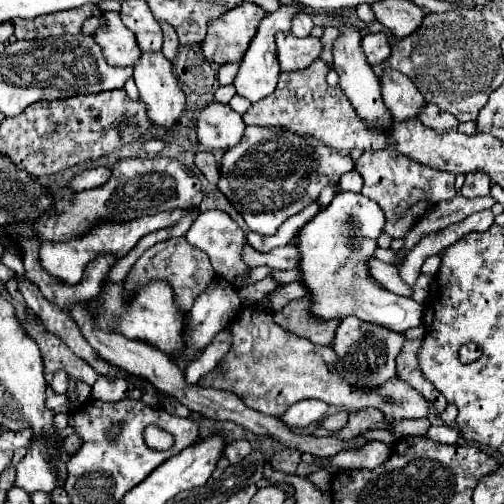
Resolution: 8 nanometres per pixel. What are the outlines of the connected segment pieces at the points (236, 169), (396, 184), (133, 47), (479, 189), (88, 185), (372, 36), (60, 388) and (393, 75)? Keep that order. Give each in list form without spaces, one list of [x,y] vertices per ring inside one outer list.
[[[246,127],[244,131],[244,139],[236,145],[236,147],[230,147],[222,161],[220,161],[220,183],[218,183],[218,189],[226,195],[226,199],[234,205],[234,209],[244,217],[246,225],[250,227],[250,231],[256,231],[260,235],[274,235],[280,227],[280,223],[284,223],[288,217],[300,213],[304,207],[308,207],[312,201],[316,201],[316,197],[320,195],[320,191],[326,187],[326,185],[338,185],[340,183],[340,177],[348,171],[354,169],[354,161],[350,157],[348,151],[328,151],[328,147],[324,147],[322,143],[316,143],[316,139],[312,139],[312,135],[292,135],[292,131],[284,131],[284,127]]]
[[[392,149],[364,151],[362,157],[356,161],[356,171],[364,179],[362,195],[374,199],[382,207],[382,211],[386,211],[384,233],[388,233],[394,239],[404,237],[436,203],[448,201],[456,195],[452,173],[420,165]]]
[[[104,11],[100,15],[100,25],[94,31],[94,39],[102,47],[104,59],[110,65],[134,65],[140,57],[136,35],[132,35],[132,31],[120,21],[120,15],[114,11]]]
[[[472,171],[466,175],[464,187],[460,189],[460,195],[472,199],[472,197],[482,197],[488,195],[492,187],[492,181],[488,179],[488,175],[484,175],[484,171]]]
[[[96,167],[96,169],[86,169],[80,175],[74,177],[74,181],[68,185],[72,191],[86,191],[86,189],[96,189],[104,185],[112,177],[112,171],[108,167]]]
[[[366,33],[362,37],[362,51],[366,55],[366,61],[374,67],[388,59],[390,55],[390,43],[386,41],[384,33]]]
[[[56,371],[52,381],[50,381],[50,387],[54,393],[66,393],[68,391],[68,375],[64,371]]]
[[[384,69],[384,75],[380,77],[380,91],[388,111],[396,121],[416,117],[426,103],[416,85],[394,69]]]

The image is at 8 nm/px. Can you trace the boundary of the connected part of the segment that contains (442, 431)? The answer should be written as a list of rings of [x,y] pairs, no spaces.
[[[432,425],[432,427],[428,429],[426,437],[432,439],[432,441],[438,441],[438,443],[448,443],[448,445],[452,445],[452,443],[458,441],[460,433],[458,433],[456,427],[450,427],[450,425],[440,425],[440,427]]]

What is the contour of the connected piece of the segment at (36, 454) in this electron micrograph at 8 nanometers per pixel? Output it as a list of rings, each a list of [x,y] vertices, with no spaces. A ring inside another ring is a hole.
[[[42,441],[30,443],[26,457],[16,465],[16,481],[14,485],[24,489],[26,493],[44,491],[50,493],[56,481],[56,465],[50,459],[46,445]]]

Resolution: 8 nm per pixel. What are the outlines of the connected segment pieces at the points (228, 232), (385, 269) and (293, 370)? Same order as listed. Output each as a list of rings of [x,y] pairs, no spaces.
[[[224,211],[200,213],[198,219],[192,223],[190,231],[186,233],[186,239],[190,245],[202,249],[210,257],[216,275],[230,281],[232,285],[240,285],[246,279],[246,275],[250,273],[246,263],[242,261],[242,247],[246,243],[246,233],[236,225],[236,221],[230,219],[228,213],[224,213]]]
[[[372,257],[366,261],[366,267],[368,267],[368,273],[376,281],[380,281],[388,291],[402,295],[402,297],[412,297],[412,287],[400,279],[400,275],[396,273],[396,269],[390,263],[382,263],[382,261]]]
[[[244,305],[230,329],[234,341],[228,355],[222,359],[222,369],[214,369],[204,375],[198,385],[232,391],[244,399],[248,407],[262,411],[264,415],[280,417],[290,405],[302,399],[320,399],[346,411],[374,407],[384,413],[388,423],[400,419],[422,419],[430,413],[430,403],[424,401],[424,395],[404,383],[404,379],[398,375],[390,383],[384,383],[376,389],[360,389],[356,385],[350,385],[336,371],[338,359],[330,347],[314,345],[308,339],[284,331],[274,323],[270,311],[258,311],[254,305]]]

